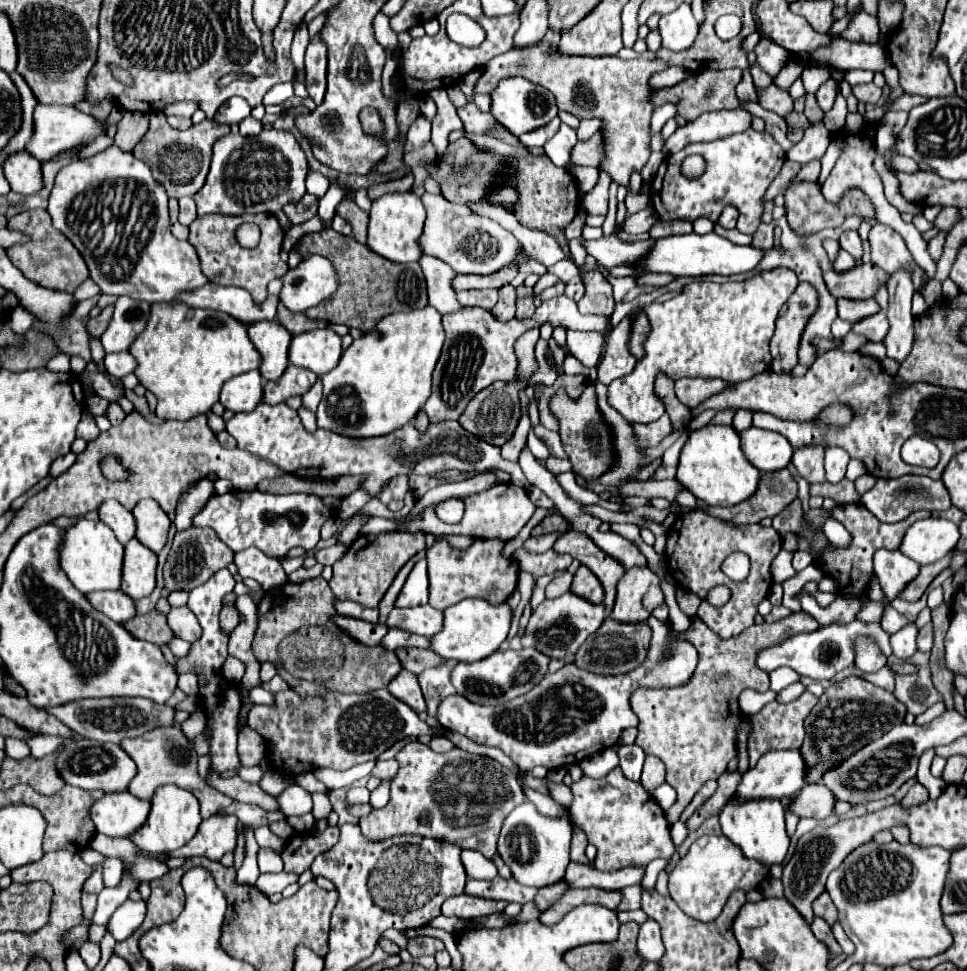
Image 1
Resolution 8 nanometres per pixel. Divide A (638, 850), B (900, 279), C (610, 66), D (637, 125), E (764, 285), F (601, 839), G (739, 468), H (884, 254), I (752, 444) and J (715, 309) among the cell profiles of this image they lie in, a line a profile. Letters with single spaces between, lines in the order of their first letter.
A F
B
C D
E J
G
H
I

